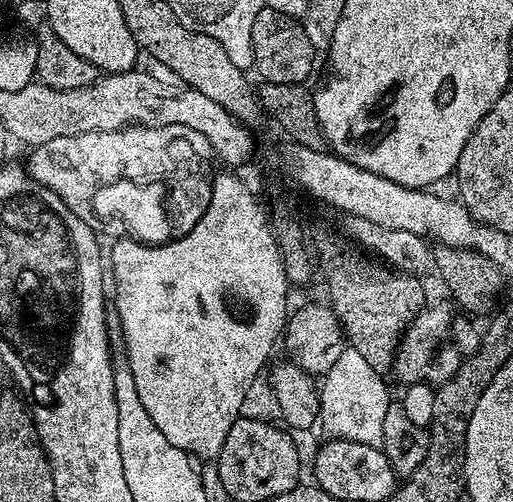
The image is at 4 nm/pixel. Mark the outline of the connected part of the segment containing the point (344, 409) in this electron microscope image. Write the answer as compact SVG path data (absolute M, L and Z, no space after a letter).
M350 346L345 347L344 352L339 355L338 361L334 362L327 375L322 380L322 391L320 392L320 419L319 427L327 433L329 439L362 442L363 445L374 445L379 447L384 441L384 428L386 414L392 403L388 396L383 375L374 370L366 358Z

